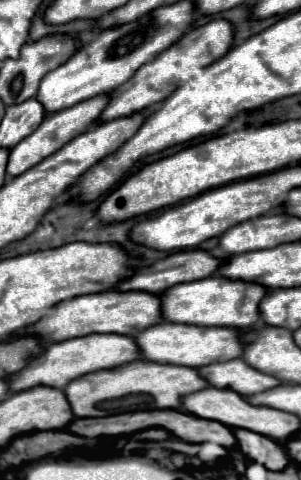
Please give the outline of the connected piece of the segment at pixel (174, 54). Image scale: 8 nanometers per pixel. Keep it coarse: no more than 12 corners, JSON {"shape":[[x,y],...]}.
{"shape":[[232,25],[190,29],[108,95],[98,123],[156,107],[230,49]]}

